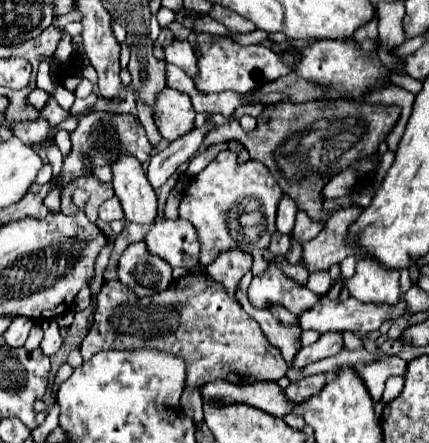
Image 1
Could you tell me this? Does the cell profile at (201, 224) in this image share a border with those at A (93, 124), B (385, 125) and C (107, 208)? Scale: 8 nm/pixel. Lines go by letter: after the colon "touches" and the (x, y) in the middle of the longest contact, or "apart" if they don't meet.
A: apart
B: touches (269, 171)
C: apart

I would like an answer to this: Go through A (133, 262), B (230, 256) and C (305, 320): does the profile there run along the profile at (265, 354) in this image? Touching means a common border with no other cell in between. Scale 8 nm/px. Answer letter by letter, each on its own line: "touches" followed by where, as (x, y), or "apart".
A: touches (140, 295)
B: touches (219, 283)
C: apart

